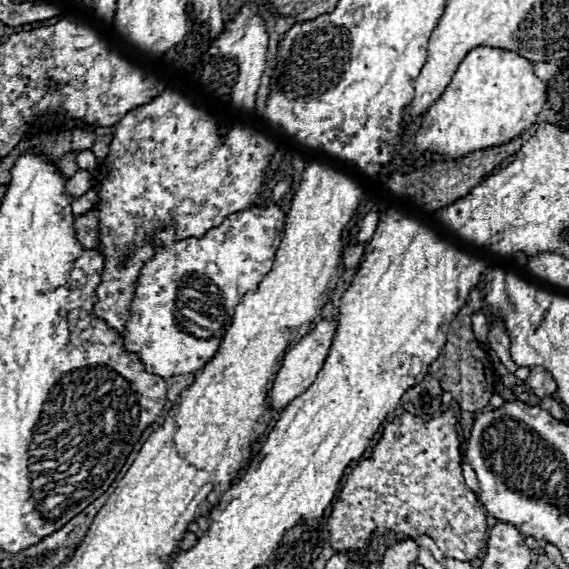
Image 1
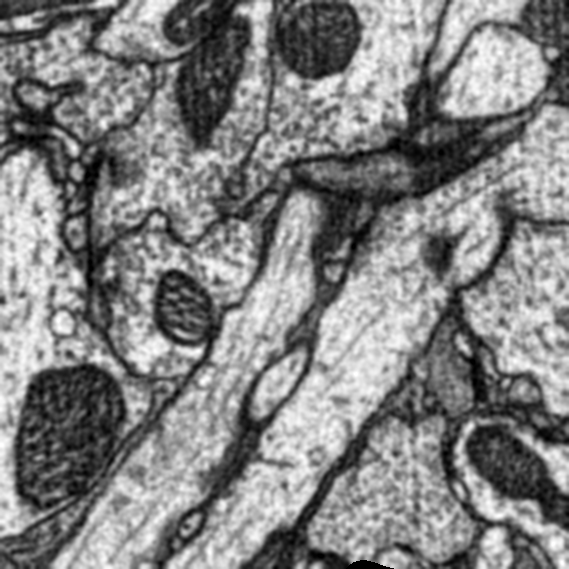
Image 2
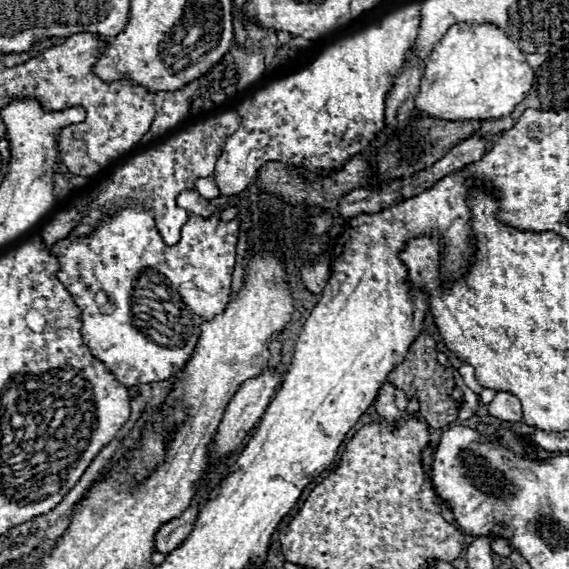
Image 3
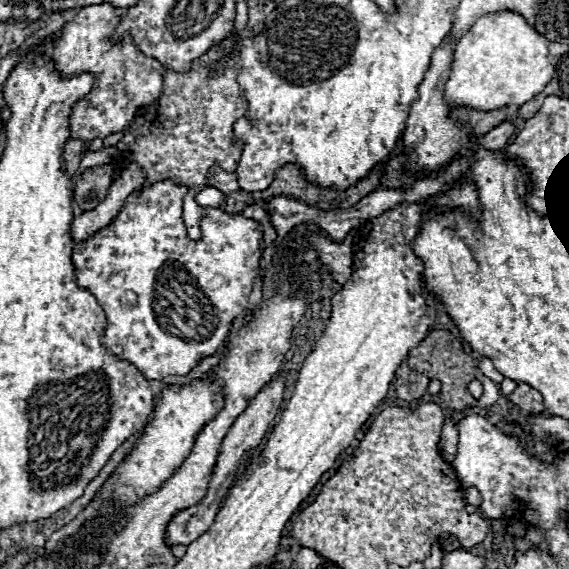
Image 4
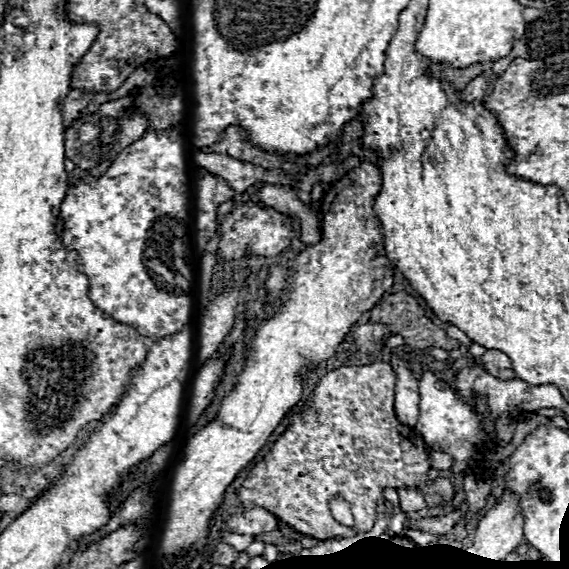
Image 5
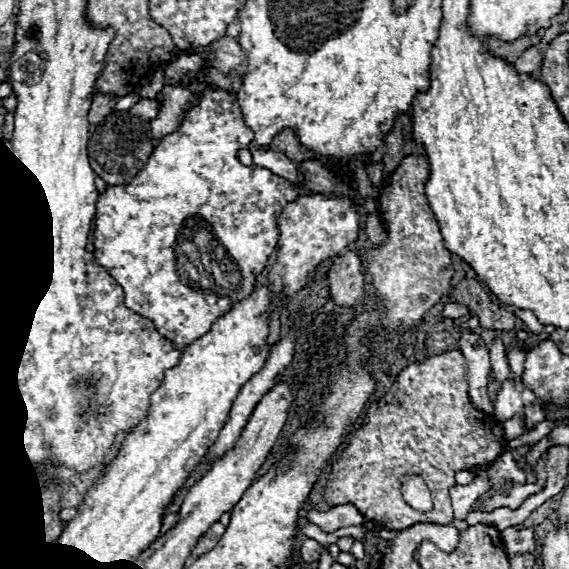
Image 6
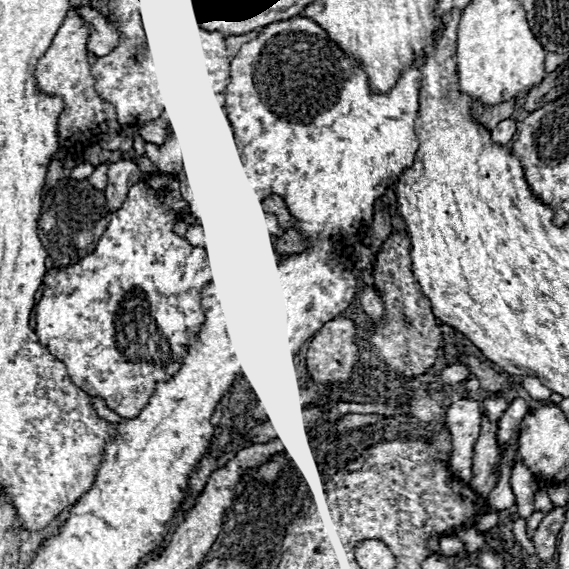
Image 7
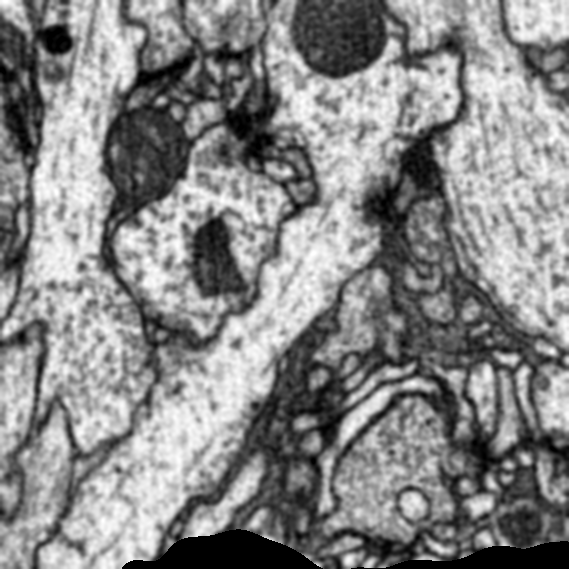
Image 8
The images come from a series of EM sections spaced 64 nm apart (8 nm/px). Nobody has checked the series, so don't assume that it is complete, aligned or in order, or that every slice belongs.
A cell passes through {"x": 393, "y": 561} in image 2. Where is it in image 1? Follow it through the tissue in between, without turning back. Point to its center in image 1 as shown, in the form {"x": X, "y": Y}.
{"x": 400, "y": 557}

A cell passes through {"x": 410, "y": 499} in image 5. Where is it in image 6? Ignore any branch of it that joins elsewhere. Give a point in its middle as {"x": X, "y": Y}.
{"x": 505, "y": 469}

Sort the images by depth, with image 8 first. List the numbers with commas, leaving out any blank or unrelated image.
8, 7, 6, 5, 4, 3, 2, 1

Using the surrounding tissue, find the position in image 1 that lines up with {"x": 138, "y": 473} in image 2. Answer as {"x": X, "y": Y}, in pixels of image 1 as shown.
{"x": 152, "y": 475}

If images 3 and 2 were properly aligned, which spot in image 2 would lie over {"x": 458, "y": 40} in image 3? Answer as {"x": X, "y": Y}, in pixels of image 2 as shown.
{"x": 481, "y": 37}

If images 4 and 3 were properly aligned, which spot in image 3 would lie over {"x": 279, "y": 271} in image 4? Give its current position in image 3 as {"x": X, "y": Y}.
{"x": 257, "y": 277}

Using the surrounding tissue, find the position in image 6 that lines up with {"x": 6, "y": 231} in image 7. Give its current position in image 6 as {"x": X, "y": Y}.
{"x": 54, "y": 159}

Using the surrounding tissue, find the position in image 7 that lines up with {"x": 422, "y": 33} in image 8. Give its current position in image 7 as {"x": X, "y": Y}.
{"x": 376, "y": 81}

